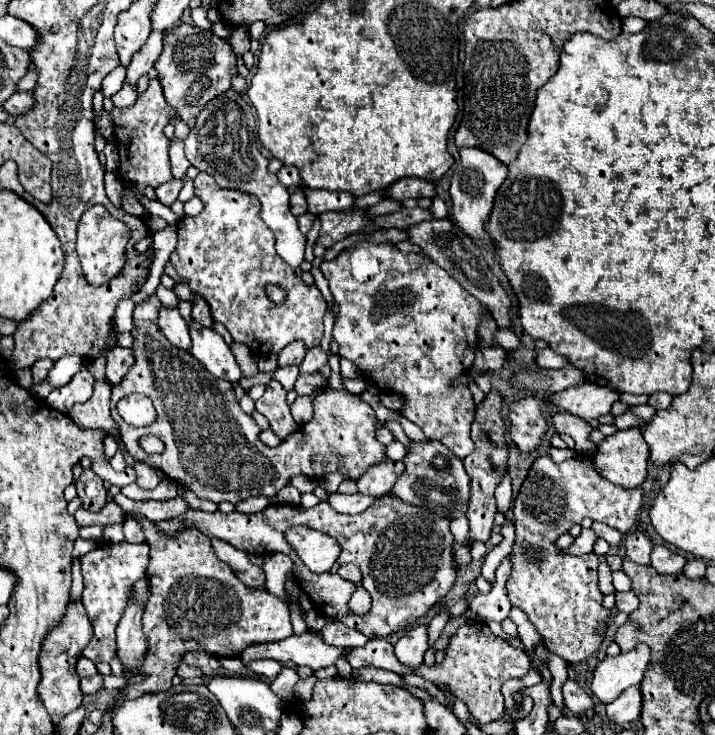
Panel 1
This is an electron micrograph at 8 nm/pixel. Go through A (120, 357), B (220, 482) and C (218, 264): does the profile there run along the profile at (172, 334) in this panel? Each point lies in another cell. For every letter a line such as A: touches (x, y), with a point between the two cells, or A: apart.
A: apart
B: touches (165, 335)
C: apart

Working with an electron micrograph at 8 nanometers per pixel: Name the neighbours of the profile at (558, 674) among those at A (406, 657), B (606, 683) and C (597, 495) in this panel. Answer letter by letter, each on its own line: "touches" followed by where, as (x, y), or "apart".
A: apart
B: apart
C: touches (554, 652)

